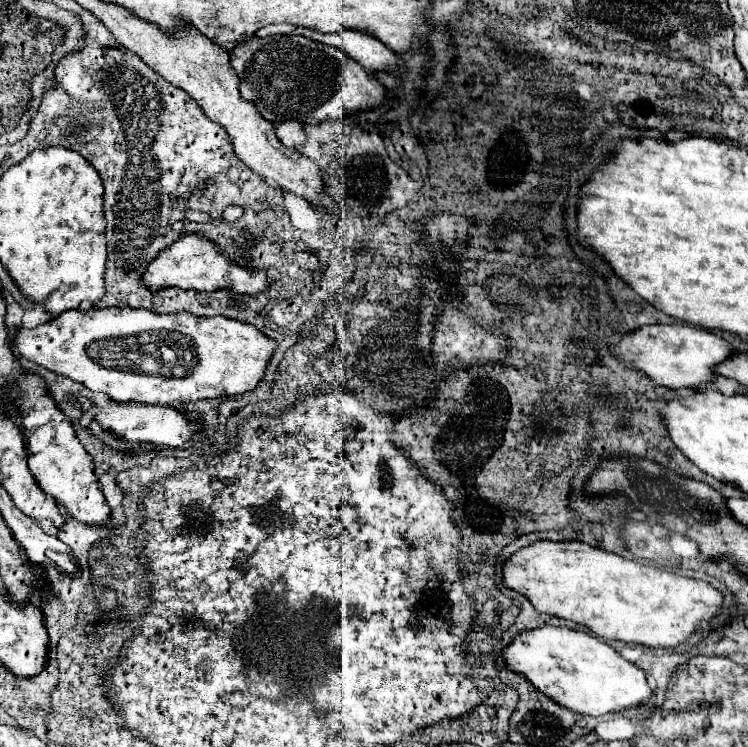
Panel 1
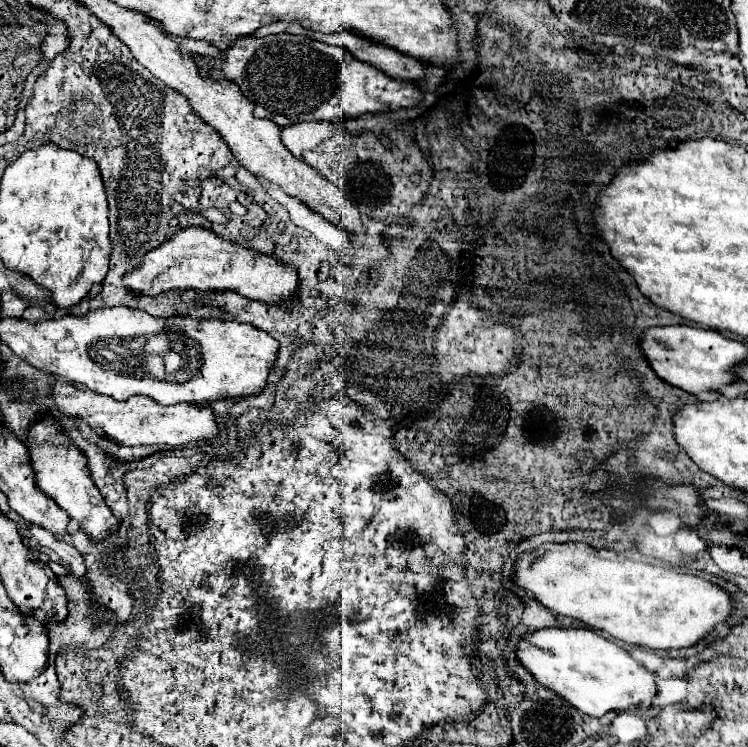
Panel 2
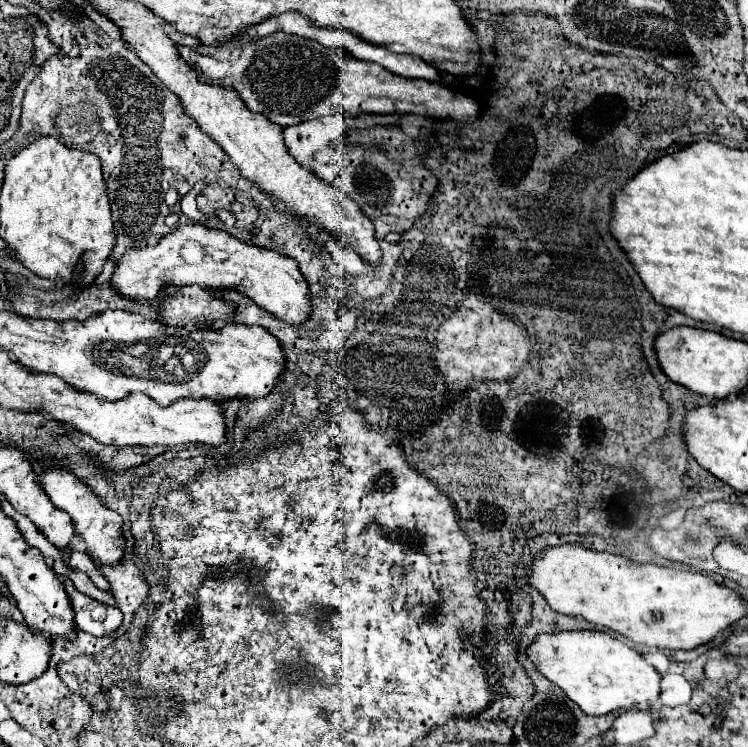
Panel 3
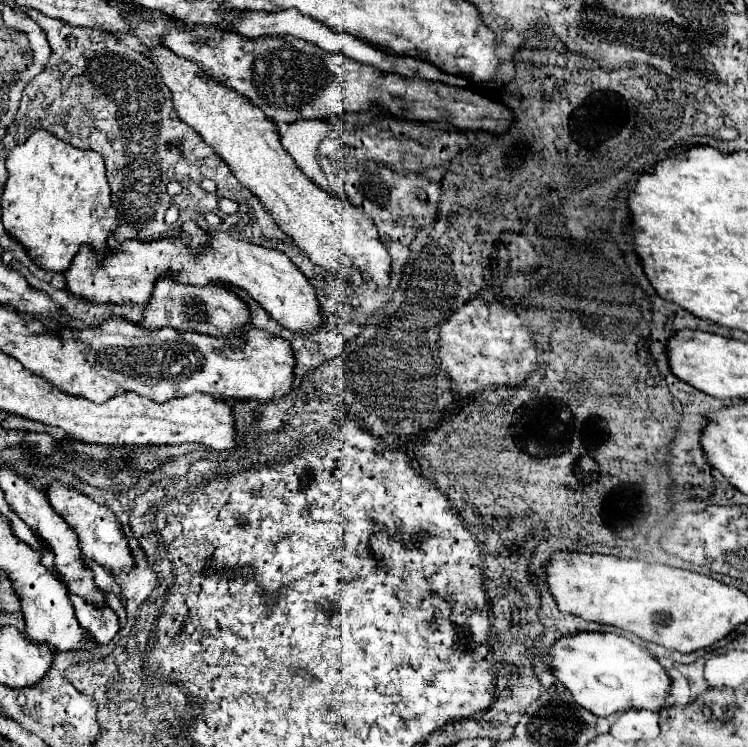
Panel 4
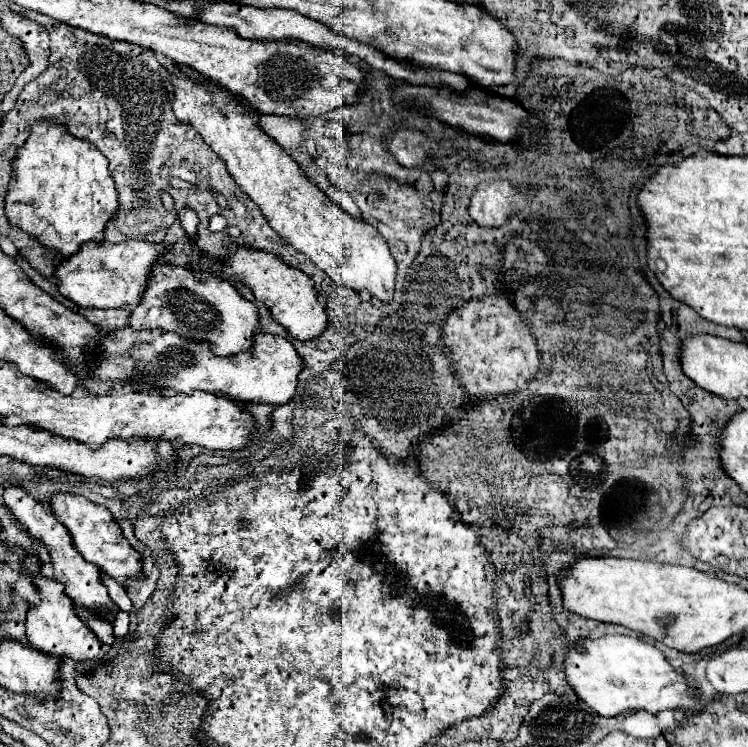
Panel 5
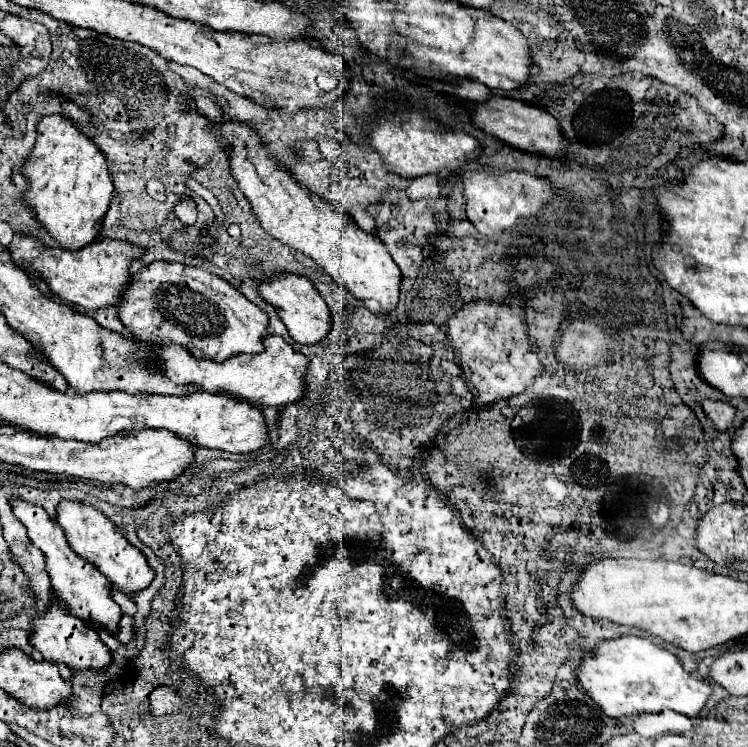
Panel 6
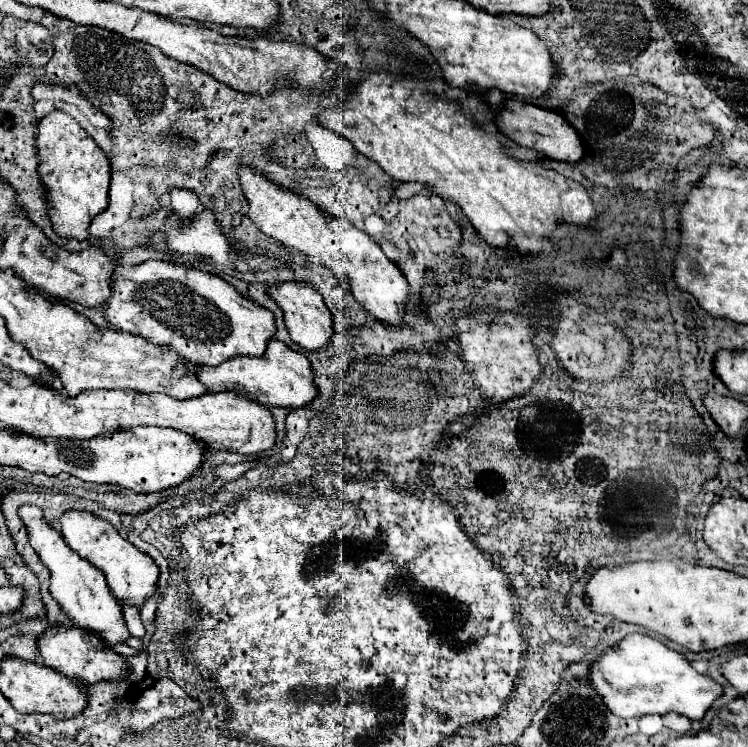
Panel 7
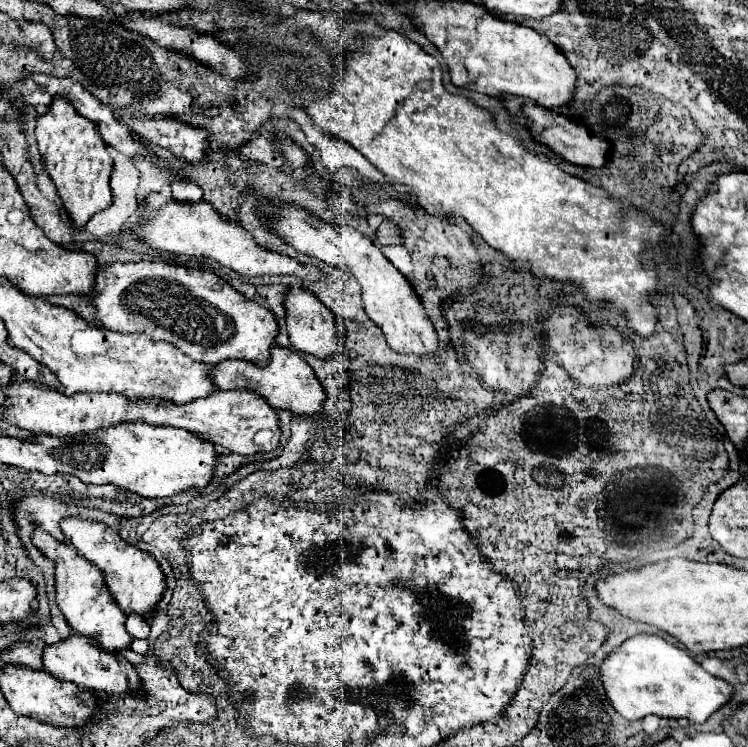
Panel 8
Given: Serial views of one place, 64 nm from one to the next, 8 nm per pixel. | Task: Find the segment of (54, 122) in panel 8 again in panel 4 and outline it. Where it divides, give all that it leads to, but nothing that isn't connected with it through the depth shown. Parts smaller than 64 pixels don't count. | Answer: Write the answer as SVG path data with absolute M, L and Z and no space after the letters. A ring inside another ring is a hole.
M36 130L24 144L16 146L6 160L8 180L2 194L2 224L6 232L16 238L42 270L66 272L80 246L92 246L98 260L108 250L108 238L116 230L116 210L112 208L110 186L106 180L104 158L92 150L72 148L68 142L56 138L46 130Z

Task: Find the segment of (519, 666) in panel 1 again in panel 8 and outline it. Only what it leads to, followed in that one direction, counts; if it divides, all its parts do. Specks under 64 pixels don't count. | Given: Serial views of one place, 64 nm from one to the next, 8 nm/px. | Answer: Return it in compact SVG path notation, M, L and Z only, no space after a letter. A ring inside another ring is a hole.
M636 634L628 638L614 648L598 668L608 700L626 720L640 720L648 714L656 714L662 718L688 718L690 722L702 724L732 696L732 686L728 682L708 674L692 656L660 636Z

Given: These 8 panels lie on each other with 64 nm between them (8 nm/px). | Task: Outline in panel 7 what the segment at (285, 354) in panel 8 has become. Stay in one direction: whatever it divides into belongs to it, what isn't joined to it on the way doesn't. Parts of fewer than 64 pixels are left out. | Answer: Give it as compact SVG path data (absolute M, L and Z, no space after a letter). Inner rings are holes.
M272 338L268 342L268 348L266 348L266 354L256 358L256 356L236 356L234 360L226 360L222 362L220 366L198 366L198 372L196 372L198 380L204 384L204 388L208 392L236 392L240 396L246 396L250 400L256 400L258 404L266 406L266 408L274 408L274 406L280 406L280 408L302 408L306 404L310 404L314 398L316 398L316 388L314 388L314 380L312 380L312 368L310 368L310 362L304 354L300 352L294 352L290 346L286 346L284 342Z

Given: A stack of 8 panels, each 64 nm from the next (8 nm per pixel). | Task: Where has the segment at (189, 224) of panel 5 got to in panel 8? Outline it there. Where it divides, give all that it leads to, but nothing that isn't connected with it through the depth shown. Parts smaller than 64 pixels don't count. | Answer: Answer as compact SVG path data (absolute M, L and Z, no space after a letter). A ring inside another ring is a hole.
M172 182L172 198L180 200L182 204L192 204L202 200L202 190L196 188L192 182Z

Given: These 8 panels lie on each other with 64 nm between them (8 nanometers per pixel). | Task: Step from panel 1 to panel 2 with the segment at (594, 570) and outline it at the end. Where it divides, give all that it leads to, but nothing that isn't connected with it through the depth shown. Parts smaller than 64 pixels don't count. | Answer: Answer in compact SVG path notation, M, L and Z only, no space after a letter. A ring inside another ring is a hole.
M586 542L542 544L536 550L520 554L514 564L512 580L518 588L524 588L544 608L556 614L582 620L584 624L600 632L608 632L624 644L656 650L694 646L704 634L708 634L716 624L724 622L732 612L730 594L704 578L698 578L694 574L680 574L670 568L660 568L646 562L632 562L610 550L594 550Z

